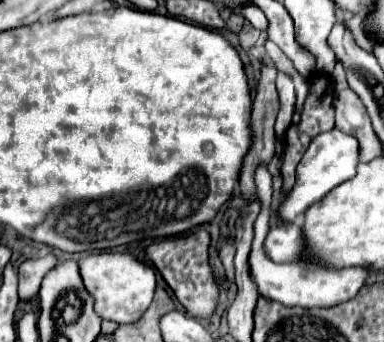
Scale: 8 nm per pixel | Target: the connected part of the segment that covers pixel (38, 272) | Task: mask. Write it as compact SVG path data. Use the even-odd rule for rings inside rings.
M51 253L45 257L23 261L19 265L19 299L21 301L33 299L39 293L39 285L43 281L43 277L55 265L57 265L57 257Z

